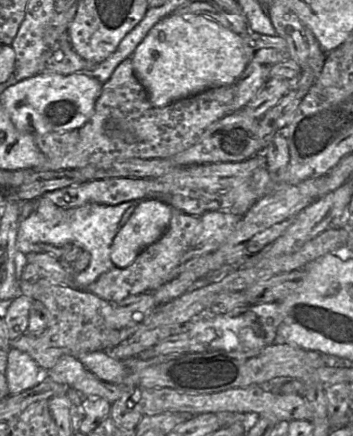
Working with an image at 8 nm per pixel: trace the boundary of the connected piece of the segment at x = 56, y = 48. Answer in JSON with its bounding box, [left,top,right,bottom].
[41,40,95,75]

